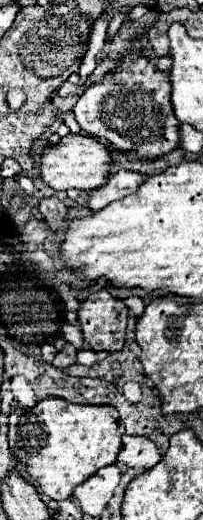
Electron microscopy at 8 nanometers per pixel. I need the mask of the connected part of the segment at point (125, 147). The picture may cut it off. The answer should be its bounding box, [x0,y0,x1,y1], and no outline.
[74,43,180,160]

